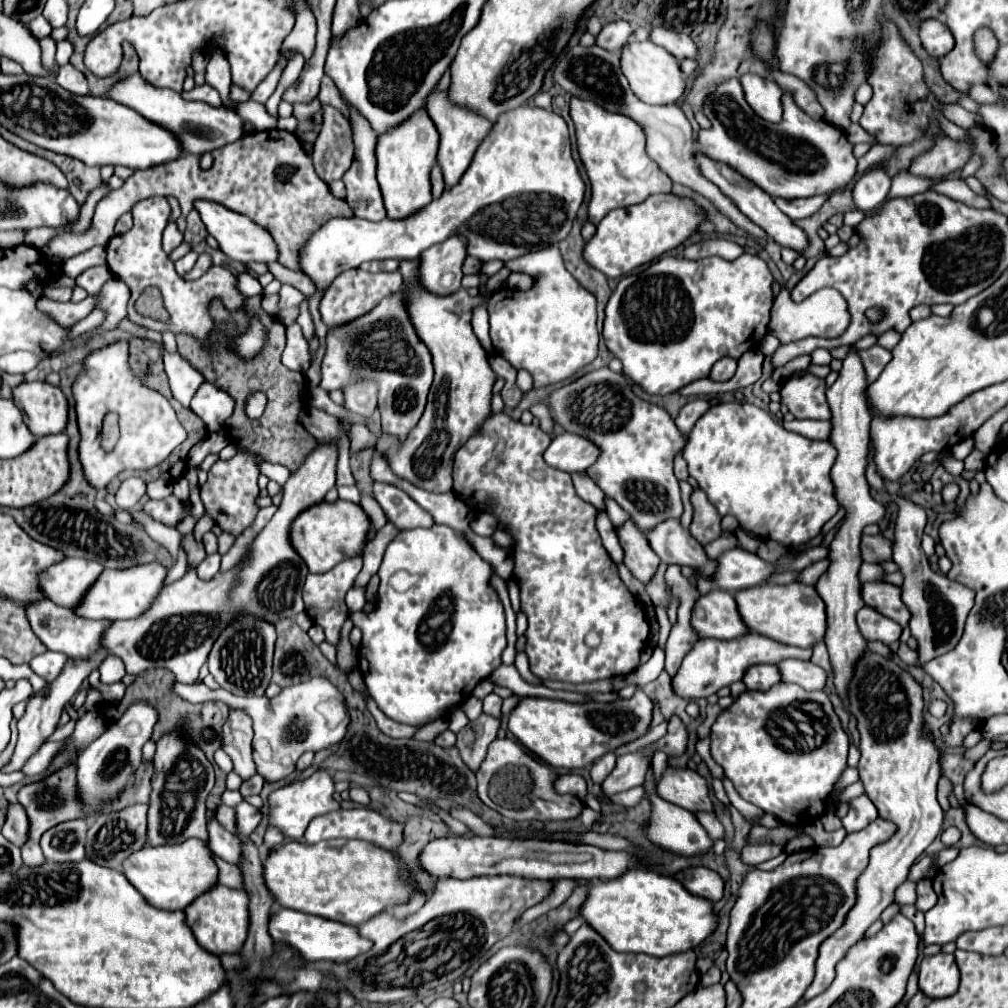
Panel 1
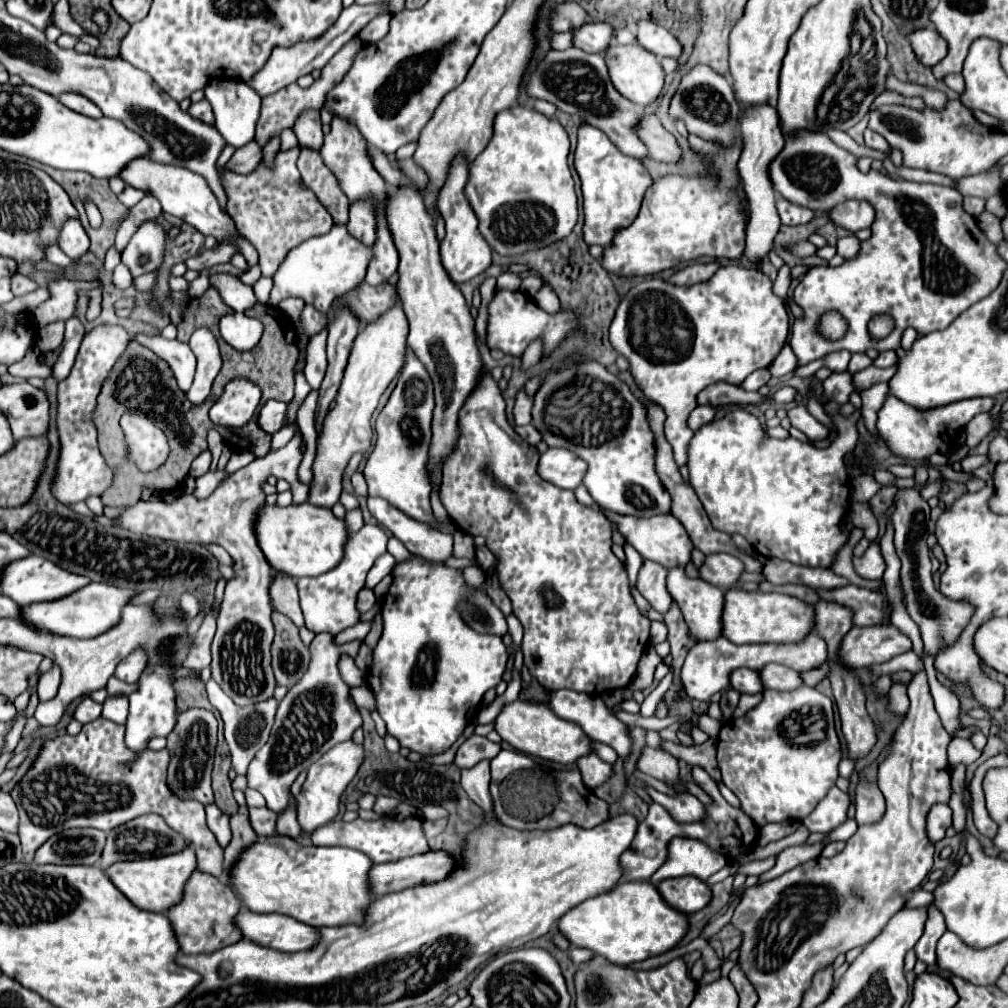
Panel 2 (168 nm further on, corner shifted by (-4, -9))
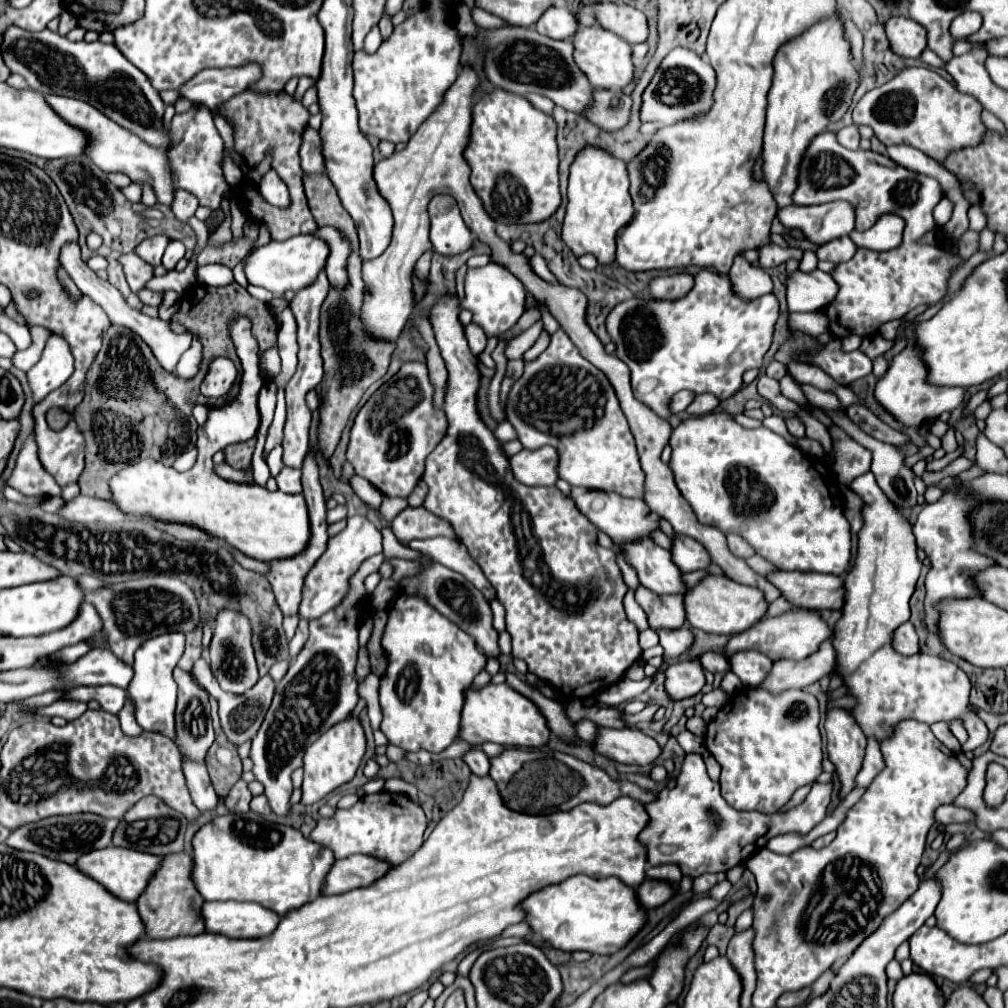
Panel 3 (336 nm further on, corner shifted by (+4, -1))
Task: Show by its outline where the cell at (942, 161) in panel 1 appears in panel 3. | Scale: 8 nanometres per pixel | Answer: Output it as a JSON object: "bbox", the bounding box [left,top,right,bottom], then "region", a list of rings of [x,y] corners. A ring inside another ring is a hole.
{"bbox":[853,68,987,162],"region":[[[905,68],[887,84],[867,92],[853,110],[853,122],[871,126],[885,146],[907,144],[935,162],[943,162],[951,152],[983,142],[987,128],[981,120],[981,104],[961,94],[953,84],[929,68]]]}

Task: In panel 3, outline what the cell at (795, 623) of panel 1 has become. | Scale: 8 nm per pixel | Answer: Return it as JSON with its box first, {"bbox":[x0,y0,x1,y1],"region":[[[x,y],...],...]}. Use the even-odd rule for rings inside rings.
{"bbox":[685,576,769,634],"region":[[[707,576],[703,582],[699,582],[685,594],[687,622],[693,628],[711,634],[739,634],[745,628],[751,628],[753,624],[763,620],[767,616],[767,608],[769,604],[763,600],[763,592],[759,592],[759,588],[731,582],[727,576]]]}

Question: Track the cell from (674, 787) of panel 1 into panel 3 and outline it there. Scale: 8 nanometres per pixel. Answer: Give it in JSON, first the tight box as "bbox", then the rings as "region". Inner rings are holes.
{"bbox":[595,728,661,766],"region":[[[599,728],[595,748],[597,752],[609,756],[615,762],[635,766],[653,764],[661,756],[661,746],[655,742],[655,738],[643,734],[637,728],[631,730]]]}

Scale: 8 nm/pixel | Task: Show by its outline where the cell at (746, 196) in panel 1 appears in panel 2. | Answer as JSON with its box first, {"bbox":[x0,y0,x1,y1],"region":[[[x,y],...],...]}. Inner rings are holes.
{"bbox":[637,114,681,162],"region":[[[645,114],[637,124],[637,136],[647,146],[649,156],[661,162],[677,162],[681,158],[681,148],[675,136],[669,134],[655,114]]]}

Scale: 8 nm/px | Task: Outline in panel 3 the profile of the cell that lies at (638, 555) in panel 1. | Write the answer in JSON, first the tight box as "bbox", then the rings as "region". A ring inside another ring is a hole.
{"bbox":[635,584,685,628],"region":[[[643,584],[637,586],[635,598],[639,606],[647,612],[649,626],[655,628],[681,628],[685,622],[683,596],[659,596]]]}

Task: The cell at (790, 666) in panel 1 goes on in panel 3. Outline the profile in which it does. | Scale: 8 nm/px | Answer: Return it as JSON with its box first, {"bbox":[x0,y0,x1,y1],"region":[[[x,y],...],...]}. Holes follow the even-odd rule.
{"bbox":[731,650,771,688],"region":[[[745,650],[745,652],[737,652],[731,658],[731,670],[733,674],[739,676],[739,680],[743,682],[743,686],[747,688],[757,688],[767,672],[771,672],[771,658],[755,652],[755,650]]]}

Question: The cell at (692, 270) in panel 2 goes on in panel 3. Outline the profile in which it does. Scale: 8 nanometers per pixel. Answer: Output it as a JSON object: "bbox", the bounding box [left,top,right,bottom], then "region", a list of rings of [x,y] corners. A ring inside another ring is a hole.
{"bbox":[649,272,693,298],"region":[[[677,272],[677,274],[669,274],[669,276],[657,276],[651,280],[649,290],[653,298],[681,298],[687,294],[687,290],[691,290],[693,286],[693,276],[689,272]]]}

